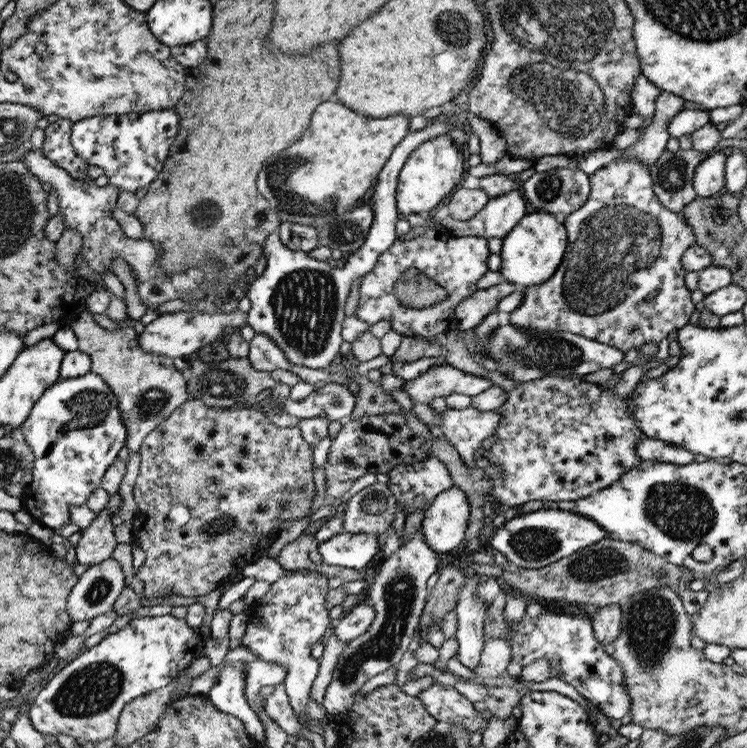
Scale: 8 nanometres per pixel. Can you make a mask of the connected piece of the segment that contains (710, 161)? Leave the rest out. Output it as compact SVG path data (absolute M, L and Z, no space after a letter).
M723 152L712 153L702 160L693 176L693 187L698 197L710 198L720 194L726 188L725 163L727 156Z

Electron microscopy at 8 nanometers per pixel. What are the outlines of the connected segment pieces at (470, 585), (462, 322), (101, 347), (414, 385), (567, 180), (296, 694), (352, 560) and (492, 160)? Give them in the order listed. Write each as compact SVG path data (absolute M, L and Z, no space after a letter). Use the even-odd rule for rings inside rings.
M476 574L465 577L454 610L458 617L455 637L460 645L457 657L464 666L472 670L476 665L480 665L480 656L485 644L483 634L484 614L489 608L484 600L476 596L476 588L478 588L482 578L482 576Z
M500 283L486 289L478 289L473 295L462 300L456 307L456 318L461 330L472 329L478 326L486 314L494 312L502 297L520 290L516 284Z
M90 312L78 316L70 327L78 339L77 349L91 358L91 373L102 377L120 401L120 410L129 432L125 447L130 449L130 453L136 453L160 423L165 423L176 408L187 403L187 376L175 368L170 357L142 349L138 343L139 333L134 327L106 330L96 323Z
M432 366L428 368L421 376L413 380L403 380L394 374L386 374L379 382L379 386L388 394L394 390L396 392L406 392L410 399L416 403L430 405L436 398L445 398L450 394L466 394L466 396L477 396L487 390L490 386L490 380L475 375L470 375L461 370L450 366Z
M556 168L544 172L535 172L526 182L524 182L523 197L528 199L530 209L538 213L554 214L555 217L564 221L564 218L570 216L572 212L580 210L584 202L588 200L591 192L589 176L584 172L571 169Z
M298 569L294 574L280 578L270 584L269 590L256 605L248 606L246 632L234 644L248 647L259 655L259 660L274 661L286 667L285 691L300 725L304 728L308 728L308 723L303 723L302 712L308 709L312 682L320 668L320 659L312 657L312 647L330 626L331 618L326 606L329 590L328 576L310 570Z
M342 532L334 538L320 542L317 549L326 564L362 570L380 552L378 535Z
M474 115L470 126L472 132L479 138L479 154L482 164L496 164L500 158L507 154L506 139L490 121Z

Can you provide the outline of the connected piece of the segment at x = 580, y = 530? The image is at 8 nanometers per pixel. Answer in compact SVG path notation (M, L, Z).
M557 509L540 510L528 514L519 515L508 520L501 527L496 528L495 533L490 534L490 543L486 546L491 552L501 552L514 568L537 569L552 564L557 560L566 558L574 552L586 548L602 539L609 538L608 532L598 526L596 522L581 515Z

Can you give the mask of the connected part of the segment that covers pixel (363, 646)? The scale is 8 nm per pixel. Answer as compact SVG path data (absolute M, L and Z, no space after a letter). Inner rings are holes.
M418 529L410 534L404 545L401 544L396 552L383 560L380 571L373 578L374 583L364 594L364 599L374 607L376 616L364 634L345 645L326 689L322 705L330 715L344 714L352 707L351 704L367 680L398 665L414 639L419 618L424 612L429 596L426 581L438 570L438 565L445 561L436 556L438 552L424 541L424 531Z

